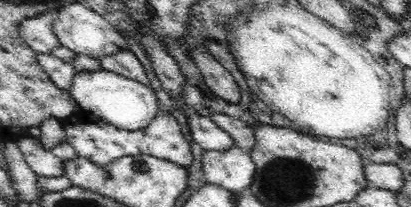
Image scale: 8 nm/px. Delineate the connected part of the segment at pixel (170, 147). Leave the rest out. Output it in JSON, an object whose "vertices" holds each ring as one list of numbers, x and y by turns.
{"vertices":[[82,110,73,113,69,118,62,119,61,123,65,129,66,142,75,150,76,155,94,162,97,166,110,165,118,158,138,154,148,154,185,167,188,167,192,161,191,144,187,143,178,120,169,110,158,110,149,126,131,131,115,128,94,114]]}

